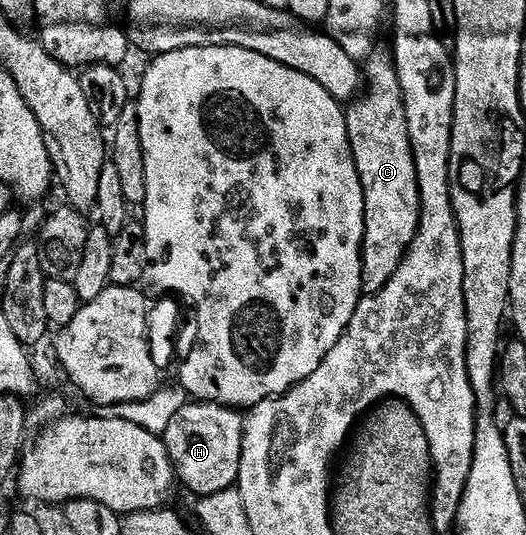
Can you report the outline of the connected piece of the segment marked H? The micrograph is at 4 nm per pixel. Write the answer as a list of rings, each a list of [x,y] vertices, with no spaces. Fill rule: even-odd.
[[[188,402],[181,407],[162,434],[177,481],[198,498],[235,487],[243,452],[244,424],[245,417],[226,405]]]

